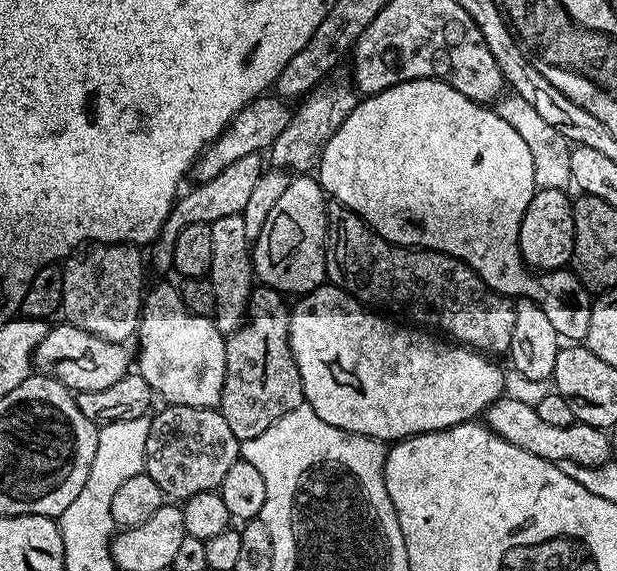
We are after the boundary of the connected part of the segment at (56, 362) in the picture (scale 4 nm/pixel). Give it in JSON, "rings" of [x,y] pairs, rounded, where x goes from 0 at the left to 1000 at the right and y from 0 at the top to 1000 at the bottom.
{"rings":[[[96,562],[75,581],[71,597],[55,615],[52,636],[66,655],[96,664],[113,685],[154,685],[188,674],[194,660],[212,655],[214,615],[204,601],[183,601],[156,590],[115,566]]]}

